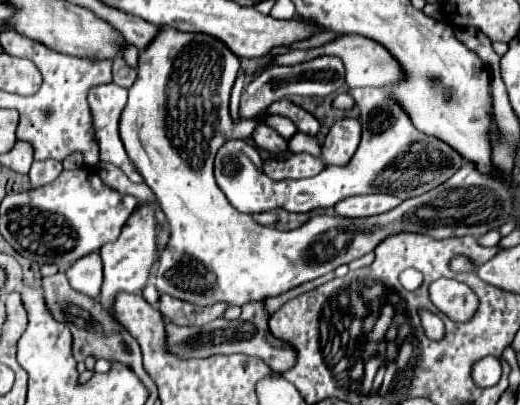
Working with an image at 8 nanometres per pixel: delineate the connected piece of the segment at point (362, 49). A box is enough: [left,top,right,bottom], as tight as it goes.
[275,35,403,89]

